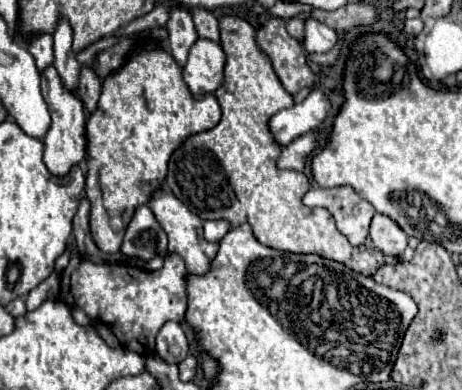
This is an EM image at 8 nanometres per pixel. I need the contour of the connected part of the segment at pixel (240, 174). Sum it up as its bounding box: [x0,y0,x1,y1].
[165,17,385,277]

